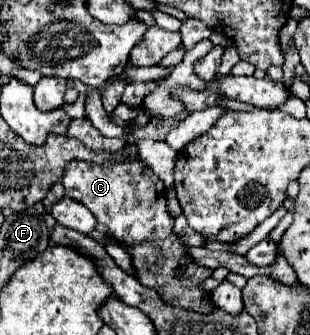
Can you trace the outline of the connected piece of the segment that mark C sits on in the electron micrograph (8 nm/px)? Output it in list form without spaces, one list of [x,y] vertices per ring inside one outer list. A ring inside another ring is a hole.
[[[141,158],[123,162],[111,160],[105,164],[71,160],[67,162],[61,180],[65,186],[65,194],[85,204],[97,218],[97,224],[101,224],[117,242],[129,248],[137,278],[143,286],[155,288],[161,298],[173,306],[203,314],[215,308],[209,294],[199,288],[199,284],[209,278],[213,270],[199,266],[183,256],[187,246],[173,234],[173,218],[167,214],[165,208],[165,186]],[[179,266],[185,268],[185,278],[175,276],[175,270]]]

